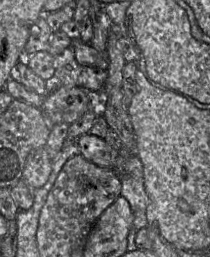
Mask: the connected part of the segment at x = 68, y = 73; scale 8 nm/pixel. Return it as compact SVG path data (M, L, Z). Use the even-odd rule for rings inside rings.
M72 47L66 48L62 53L54 57L55 72L46 81L48 93L61 87L82 87L81 72L84 66L76 61Z

